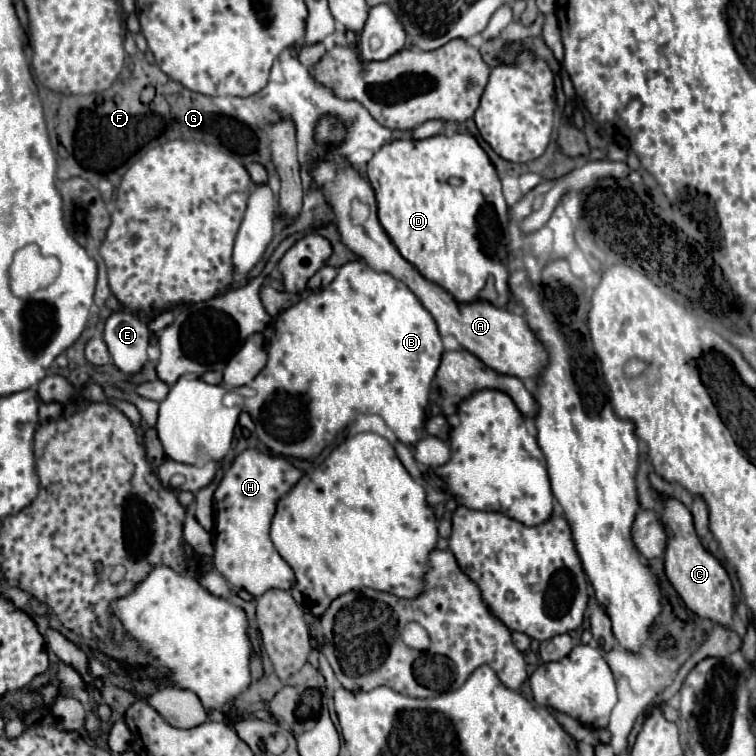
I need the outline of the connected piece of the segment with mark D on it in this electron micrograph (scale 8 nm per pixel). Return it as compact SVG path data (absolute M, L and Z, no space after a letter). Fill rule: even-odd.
M455 133L453 137L435 135L421 141L391 141L373 155L367 165L367 177L371 187L375 189L377 215L385 233L389 235L401 257L407 259L427 281L443 287L457 303L471 303L477 301L487 277L493 275L495 291L499 291L499 299L495 301L495 305L507 305L511 297L507 269L509 209L503 199L497 171L475 137L467 133Z

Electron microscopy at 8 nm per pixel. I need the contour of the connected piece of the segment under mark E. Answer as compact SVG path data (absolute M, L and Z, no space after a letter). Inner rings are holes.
M113 313L105 323L103 339L109 347L113 363L123 373L133 375L141 371L149 359L147 347L151 343L151 329L137 313Z

